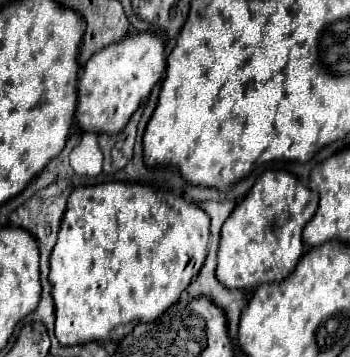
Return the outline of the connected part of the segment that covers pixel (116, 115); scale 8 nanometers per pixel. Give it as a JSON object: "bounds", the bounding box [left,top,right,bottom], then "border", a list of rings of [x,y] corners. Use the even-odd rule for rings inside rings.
{"bounds":[75,32,165,134],"border":[[[139,32],[125,36],[121,42],[111,44],[83,66],[77,86],[77,110],[75,122],[83,132],[95,134],[119,134],[129,122],[131,114],[149,96],[151,88],[161,80],[165,72],[165,46],[159,36],[151,32]]]}

